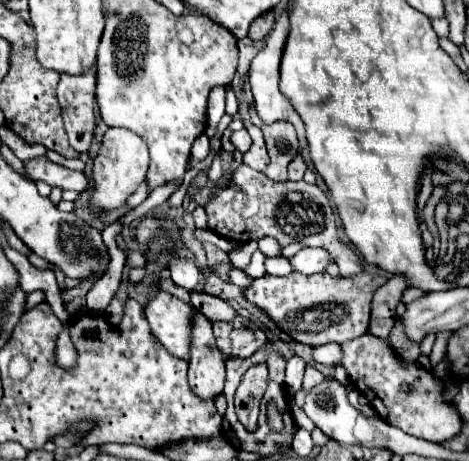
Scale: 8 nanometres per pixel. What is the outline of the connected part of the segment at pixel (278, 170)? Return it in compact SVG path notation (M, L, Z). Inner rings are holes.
M258 123L258 127L264 131L266 149L270 155L270 165L264 173L272 181L286 181L286 167L298 149L294 127L288 123L276 123L276 125L270 125L268 129L264 129L264 125Z

